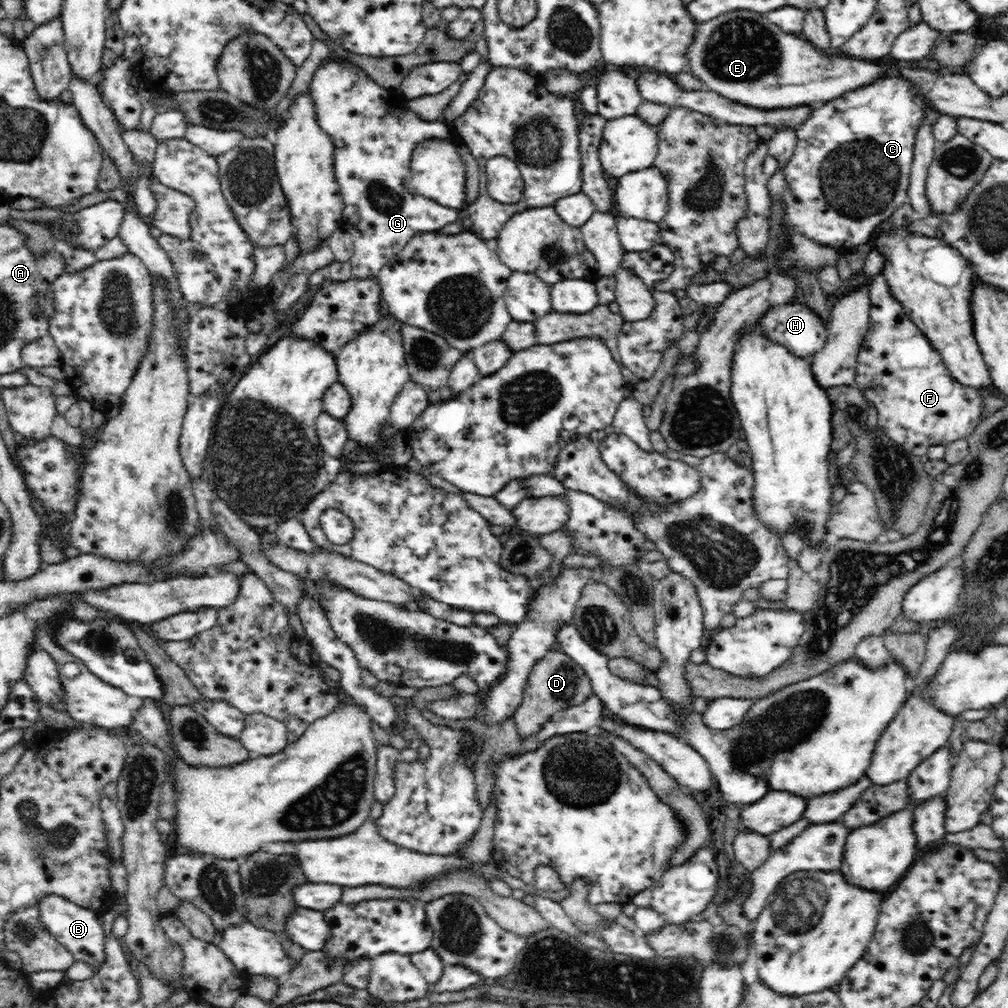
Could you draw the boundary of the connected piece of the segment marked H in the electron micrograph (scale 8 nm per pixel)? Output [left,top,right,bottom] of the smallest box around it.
[758,300,827,359]

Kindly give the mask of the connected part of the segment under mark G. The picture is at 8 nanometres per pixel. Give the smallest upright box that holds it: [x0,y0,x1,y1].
[309,54,460,278]

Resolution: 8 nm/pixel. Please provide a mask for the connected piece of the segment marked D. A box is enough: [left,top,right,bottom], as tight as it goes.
[512,650,593,740]

